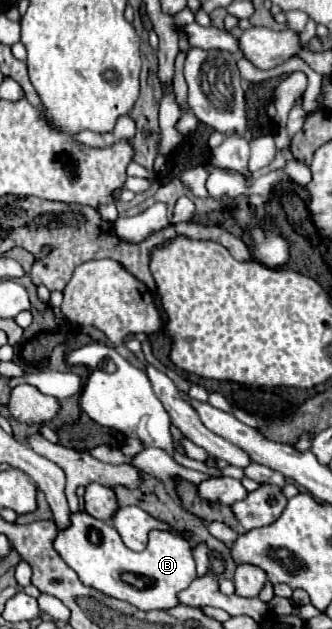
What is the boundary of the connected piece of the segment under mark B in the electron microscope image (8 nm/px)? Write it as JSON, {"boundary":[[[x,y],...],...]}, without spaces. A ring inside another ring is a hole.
{"boundary":[[[79,512],[71,516],[71,526],[57,534],[53,546],[59,556],[77,572],[85,586],[95,588],[111,598],[129,602],[139,610],[175,608],[179,604],[177,594],[197,578],[191,542],[169,530],[151,530],[147,548],[143,552],[133,552],[123,544],[119,532],[111,524],[91,518],[87,512]],[[123,574],[141,578],[141,588],[125,582]]]}

